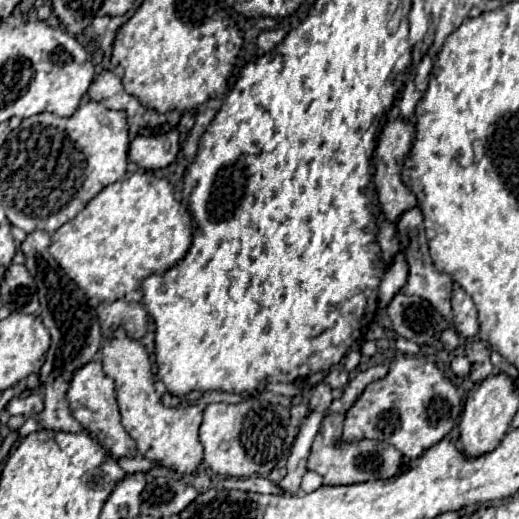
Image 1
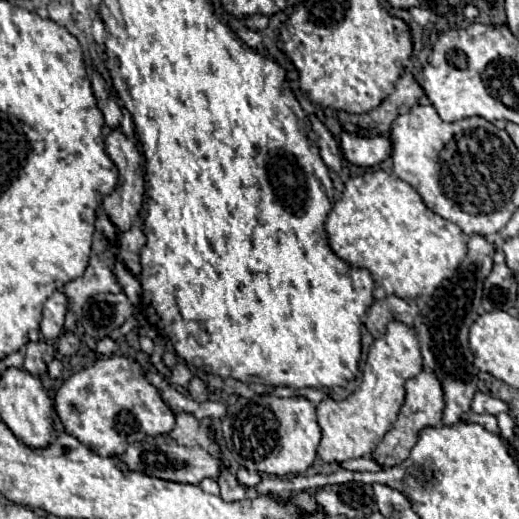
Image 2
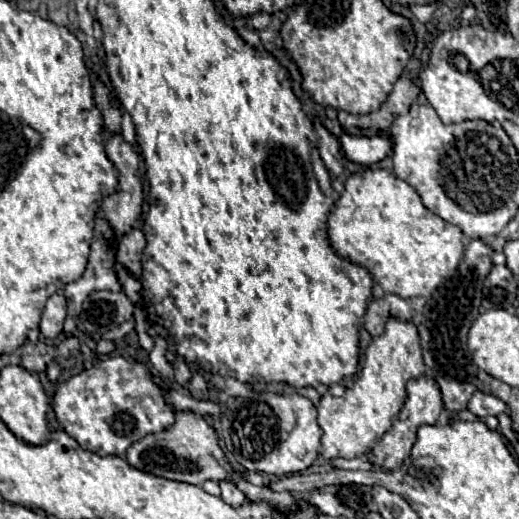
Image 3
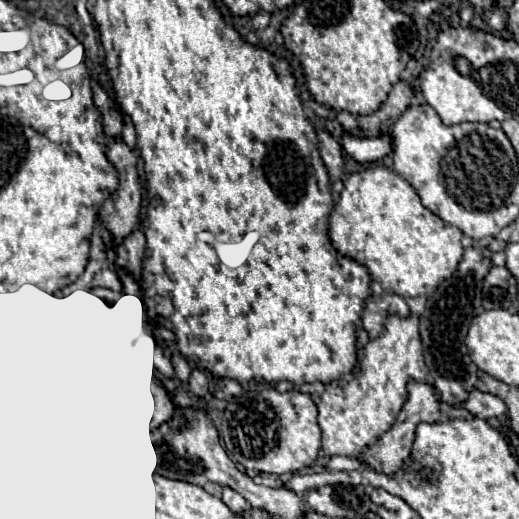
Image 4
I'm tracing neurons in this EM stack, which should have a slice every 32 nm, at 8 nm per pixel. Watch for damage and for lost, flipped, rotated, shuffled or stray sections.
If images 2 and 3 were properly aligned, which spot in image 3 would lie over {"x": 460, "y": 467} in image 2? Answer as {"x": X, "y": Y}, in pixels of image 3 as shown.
{"x": 460, "y": 467}

